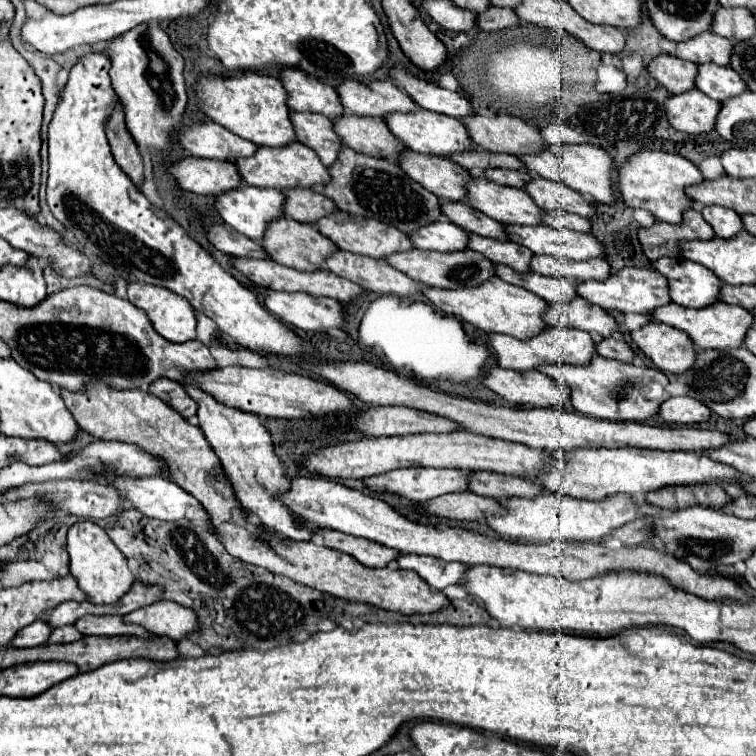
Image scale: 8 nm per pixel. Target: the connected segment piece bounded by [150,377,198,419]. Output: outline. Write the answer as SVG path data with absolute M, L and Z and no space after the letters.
M162 377L150 385L150 393L160 397L170 407L174 407L184 419L190 419L198 411L196 401L186 393L186 389L182 389L182 385L178 381L170 381L170 379Z

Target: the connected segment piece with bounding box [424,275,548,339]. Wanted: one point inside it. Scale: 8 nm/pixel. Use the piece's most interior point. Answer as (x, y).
(497, 306)

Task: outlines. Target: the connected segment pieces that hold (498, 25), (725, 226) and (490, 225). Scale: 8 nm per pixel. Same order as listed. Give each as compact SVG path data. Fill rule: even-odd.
M490 5L486 11L476 15L476 25L482 31L498 31L498 29L506 29L506 27L516 25L516 23L518 23L518 17L508 7Z
M702 207L702 217L706 219L706 223L712 225L714 233L718 237L734 237L736 233L742 231L742 223L740 223L740 215L736 211L730 211L726 207Z
M440 201L440 211L446 215L452 223L460 225L464 231L478 233L484 237L496 237L496 239L506 239L502 223L482 215L480 211L474 211L474 207L468 207L468 203L462 201Z

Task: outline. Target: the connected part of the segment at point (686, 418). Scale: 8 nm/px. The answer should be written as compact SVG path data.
M668 397L660 409L658 415L666 423L676 423L676 425L692 425L692 423L702 423L710 419L710 409L704 403L698 403L690 397Z

